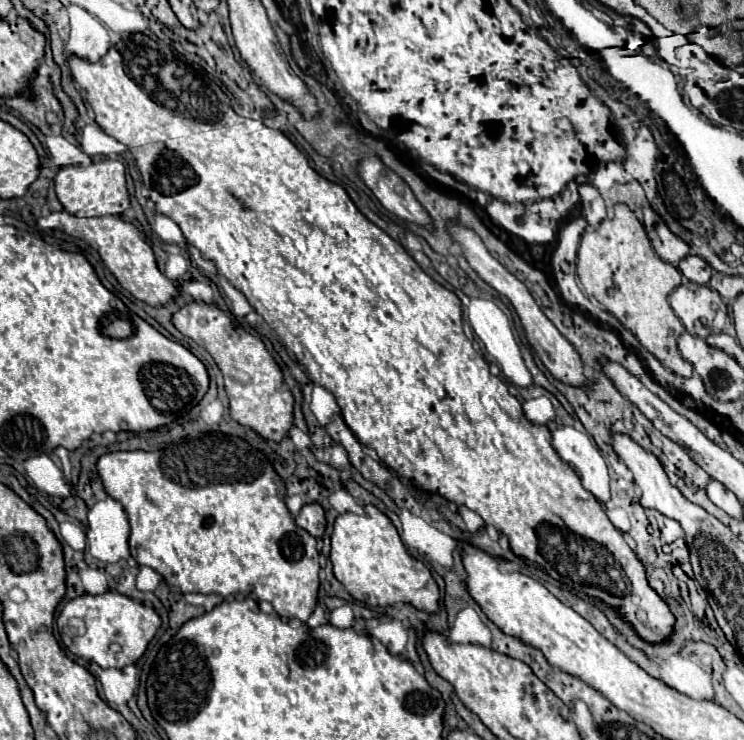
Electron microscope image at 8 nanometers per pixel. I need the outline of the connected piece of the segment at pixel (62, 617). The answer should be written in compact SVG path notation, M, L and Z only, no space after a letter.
M107 591L95 597L93 595L75 597L61 609L57 617L57 627L65 647L75 657L95 661L103 669L109 669L109 667L123 669L125 665L135 663L145 653L159 625L161 625L161 619L153 609L145 607L143 603L135 603L133 599L115 591Z

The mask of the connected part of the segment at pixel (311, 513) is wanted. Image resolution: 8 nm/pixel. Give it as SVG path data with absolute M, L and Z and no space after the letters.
M319 503L303 505L301 513L295 517L295 523L305 529L313 537L321 537L325 533L325 513Z

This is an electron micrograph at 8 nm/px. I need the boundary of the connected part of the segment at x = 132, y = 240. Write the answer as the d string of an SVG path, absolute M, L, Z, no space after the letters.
M57 211L57 213L49 213L45 217L39 217L37 225L41 229L57 229L57 231L63 231L71 237L87 241L95 251L99 251L103 263L115 275L115 279L121 283L121 287L127 289L139 301L145 301L147 305L159 307L163 303L167 303L169 299L177 297L177 283L167 279L157 269L155 255L153 255L151 247L141 239L139 229L133 223L127 223L127 221L123 221L121 217L115 217L115 215L79 219L75 215L69 215L67 211Z

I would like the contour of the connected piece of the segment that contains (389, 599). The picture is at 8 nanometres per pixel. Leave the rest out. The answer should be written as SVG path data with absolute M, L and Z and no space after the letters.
M375 505L363 507L363 515L343 513L335 519L331 533L331 563L337 581L361 603L367 605L397 605L411 603L413 607L437 613L439 611L439 587L433 581L427 565L415 559L401 541L391 519Z

